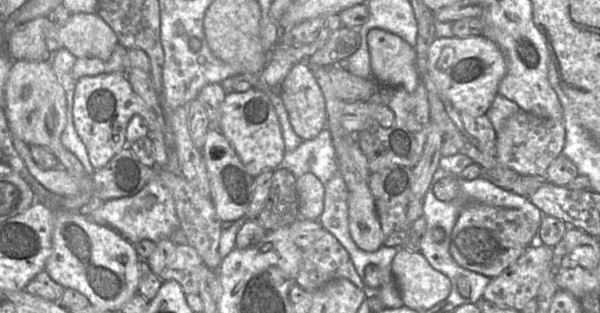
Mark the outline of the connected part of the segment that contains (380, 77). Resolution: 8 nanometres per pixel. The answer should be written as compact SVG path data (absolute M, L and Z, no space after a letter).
M374 28L367 34L372 78L381 85L414 92L419 86L416 52L398 35Z

